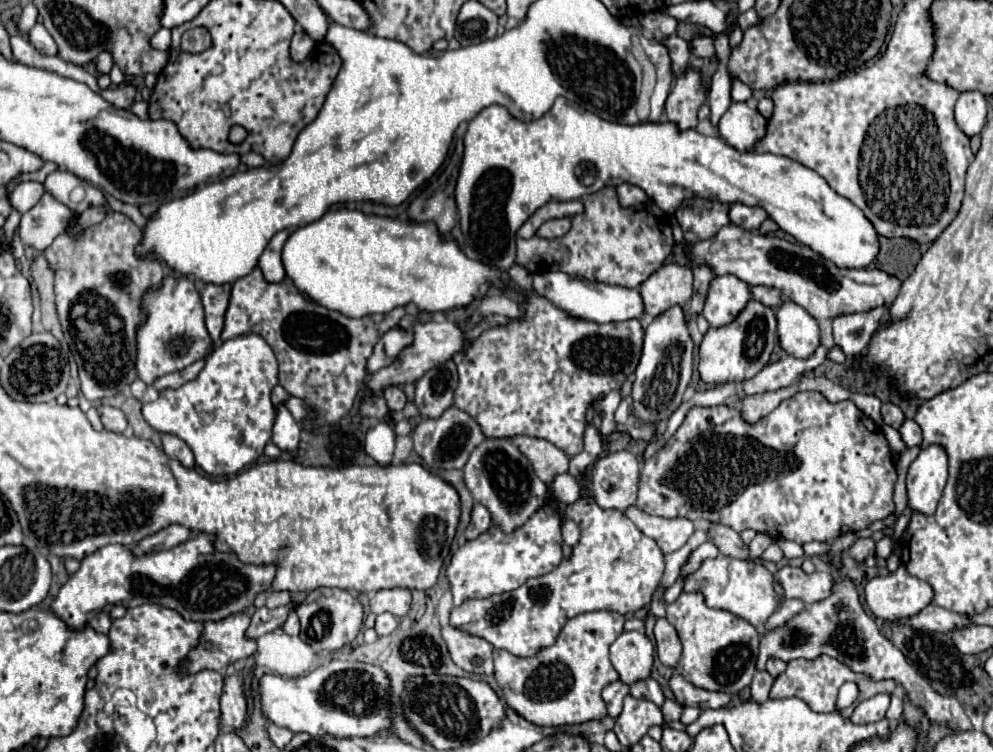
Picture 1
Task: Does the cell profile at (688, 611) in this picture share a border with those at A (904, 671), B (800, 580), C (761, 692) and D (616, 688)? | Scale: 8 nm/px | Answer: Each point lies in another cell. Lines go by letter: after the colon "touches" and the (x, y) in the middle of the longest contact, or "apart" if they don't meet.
A: touches (758, 651)
B: apart
C: touches (751, 679)
D: apart

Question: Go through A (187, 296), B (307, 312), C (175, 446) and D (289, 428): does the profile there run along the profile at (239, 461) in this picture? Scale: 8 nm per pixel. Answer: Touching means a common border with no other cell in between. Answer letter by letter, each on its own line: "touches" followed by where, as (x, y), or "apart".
A: touches (211, 351)
B: touches (266, 343)
C: touches (184, 443)
D: touches (273, 423)

